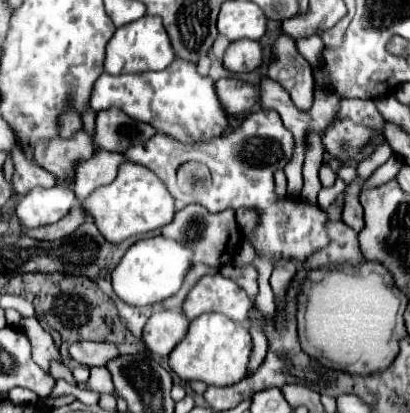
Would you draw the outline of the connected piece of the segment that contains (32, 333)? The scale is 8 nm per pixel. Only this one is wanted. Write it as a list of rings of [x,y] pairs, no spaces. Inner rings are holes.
[[[21,317],[19,321],[21,331],[25,331],[25,335],[29,335],[31,345],[33,345],[33,359],[37,365],[41,365],[45,371],[49,371],[49,361],[51,359],[61,359],[51,335],[39,325],[39,321],[33,319],[25,319]]]

